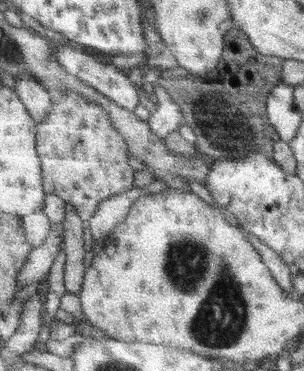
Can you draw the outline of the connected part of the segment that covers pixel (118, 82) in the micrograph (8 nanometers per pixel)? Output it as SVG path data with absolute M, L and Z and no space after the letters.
M59 42L55 45L55 59L58 59L59 65L71 75L77 75L81 81L95 87L99 93L115 100L129 111L135 111L139 105L143 105L134 81L124 72L110 63L98 61L95 57L83 53L79 47Z

